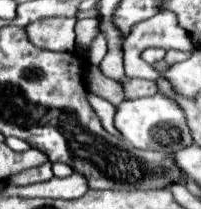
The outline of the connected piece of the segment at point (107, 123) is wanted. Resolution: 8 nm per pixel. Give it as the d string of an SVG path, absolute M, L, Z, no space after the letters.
M89 94L89 102L91 102L93 110L97 112L97 116L101 118L103 126L105 126L113 136L121 138L121 134L119 134L119 130L115 128L115 122L113 122L113 118L115 118L115 106L113 106L113 104L109 104L109 102L107 102L107 100L103 100L103 98L93 96L93 94Z

